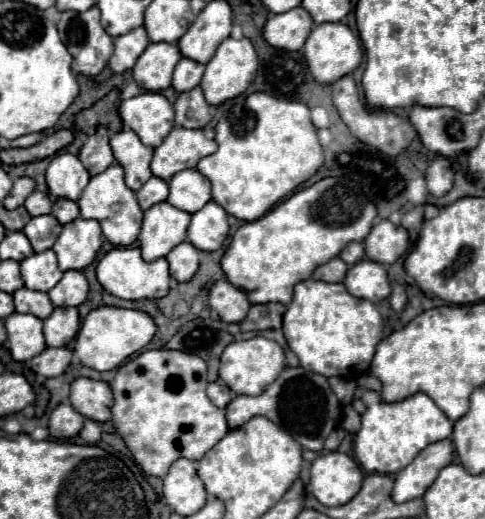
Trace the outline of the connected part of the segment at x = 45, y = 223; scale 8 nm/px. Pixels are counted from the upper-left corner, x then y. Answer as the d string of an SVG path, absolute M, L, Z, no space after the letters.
M44 214L44 216L34 216L22 230L34 252L44 252L48 248L52 248L52 244L56 242L56 238L62 232L62 224L52 216L52 214Z

